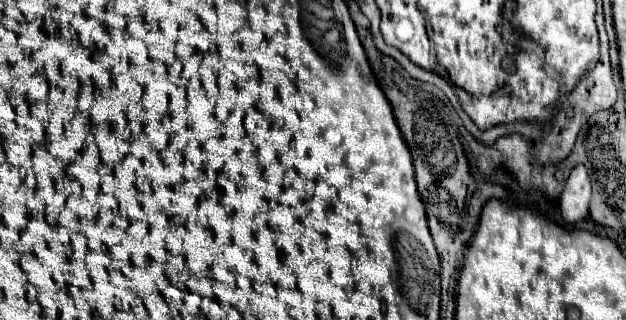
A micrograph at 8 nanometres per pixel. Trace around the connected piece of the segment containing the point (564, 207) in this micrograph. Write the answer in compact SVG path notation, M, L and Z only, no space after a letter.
M584 165L572 169L566 187L560 195L560 211L564 221L576 223L584 219L590 211L590 197L592 197L592 179Z

